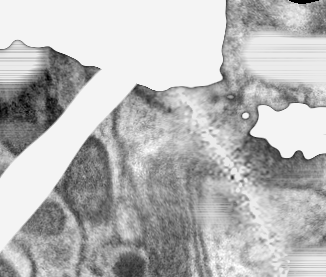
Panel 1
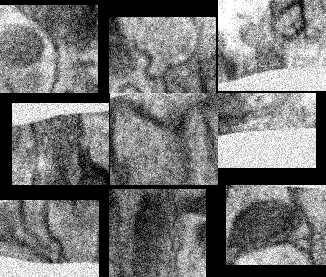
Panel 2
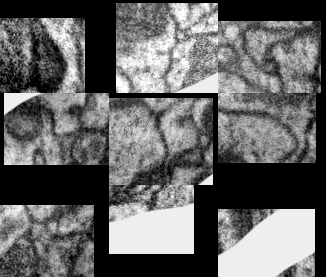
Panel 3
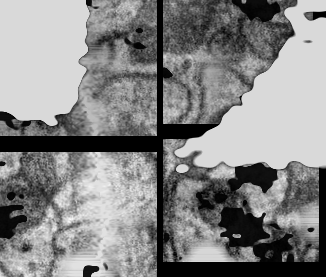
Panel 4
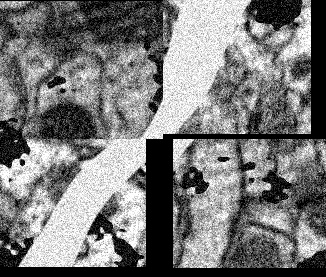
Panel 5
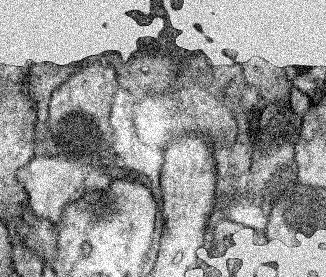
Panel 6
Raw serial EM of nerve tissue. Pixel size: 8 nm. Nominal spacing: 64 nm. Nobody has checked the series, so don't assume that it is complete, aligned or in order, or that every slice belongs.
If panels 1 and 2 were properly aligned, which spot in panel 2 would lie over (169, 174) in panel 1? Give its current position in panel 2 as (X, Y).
(159, 211)

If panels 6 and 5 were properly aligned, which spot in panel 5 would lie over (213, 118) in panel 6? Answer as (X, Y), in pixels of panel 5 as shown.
(217, 127)

